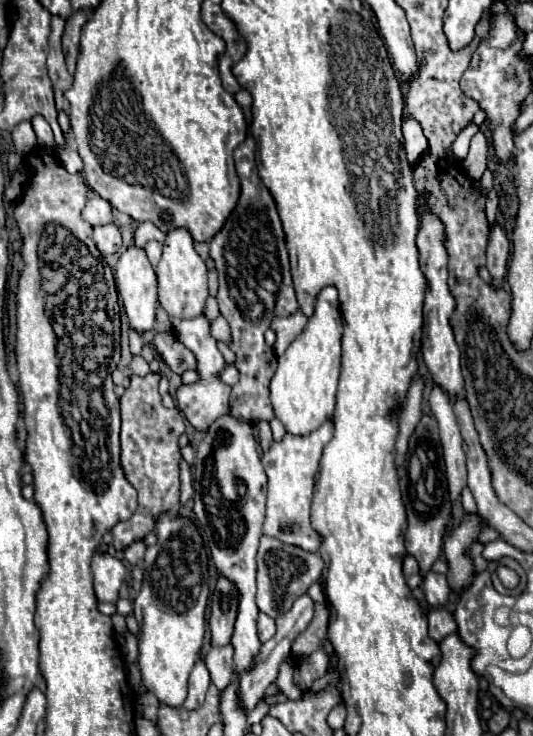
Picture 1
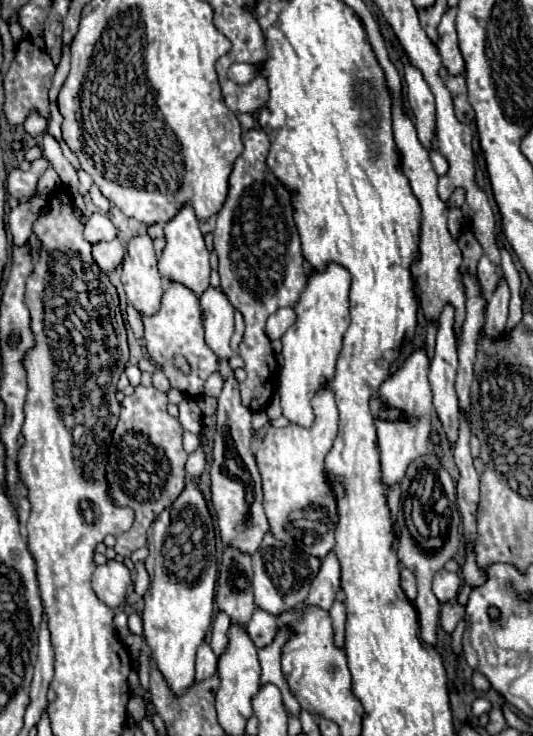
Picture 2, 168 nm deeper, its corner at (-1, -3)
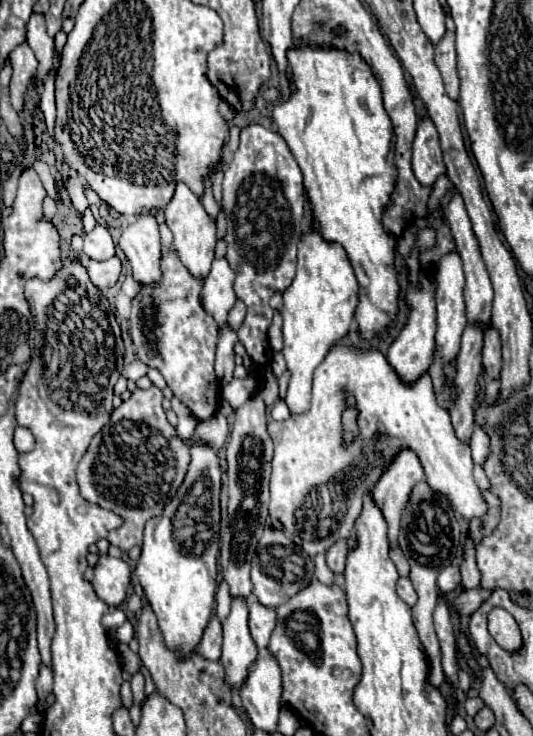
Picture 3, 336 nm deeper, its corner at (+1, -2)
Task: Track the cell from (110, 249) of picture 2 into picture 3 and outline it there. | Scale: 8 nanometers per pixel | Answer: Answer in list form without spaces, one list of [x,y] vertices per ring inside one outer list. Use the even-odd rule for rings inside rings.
[[[112,257],[108,261],[88,261],[86,265],[88,269],[88,275],[90,275],[90,281],[100,289],[100,291],[106,291],[110,287],[116,285],[118,277],[120,277],[120,259],[118,257]]]

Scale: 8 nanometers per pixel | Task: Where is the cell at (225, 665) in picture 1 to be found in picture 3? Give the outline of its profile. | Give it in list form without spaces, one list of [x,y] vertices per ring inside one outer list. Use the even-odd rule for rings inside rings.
[[[226,581],[220,583],[218,593],[216,593],[216,615],[220,617],[220,621],[224,621],[230,613],[230,587],[226,587]]]

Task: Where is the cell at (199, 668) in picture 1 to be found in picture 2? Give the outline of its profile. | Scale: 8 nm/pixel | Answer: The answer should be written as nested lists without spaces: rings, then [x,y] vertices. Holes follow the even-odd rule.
[[[202,644],[196,656],[196,680],[206,680],[208,676],[212,676],[216,672],[216,666],[218,666],[218,658],[214,656],[208,644]]]

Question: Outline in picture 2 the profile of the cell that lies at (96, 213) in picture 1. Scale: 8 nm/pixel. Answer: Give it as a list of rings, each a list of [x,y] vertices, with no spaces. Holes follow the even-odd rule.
[[[94,212],[84,226],[84,238],[90,244],[96,244],[100,240],[114,240],[116,238],[116,228],[110,222],[110,218],[104,212]]]

